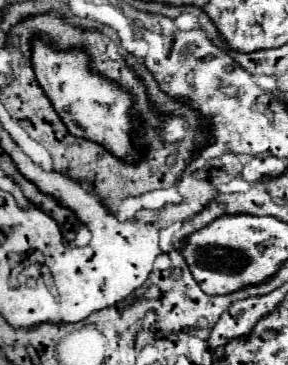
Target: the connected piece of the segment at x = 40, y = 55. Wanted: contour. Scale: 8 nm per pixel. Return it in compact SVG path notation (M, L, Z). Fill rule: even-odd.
M34 40L32 66L40 86L44 88L46 96L50 98L54 110L58 112L70 134L98 142L118 158L130 162L138 160L140 154L132 148L130 142L130 132L136 128L136 120L130 118L132 98L114 82L90 72L90 60L84 50L58 52L50 42Z

